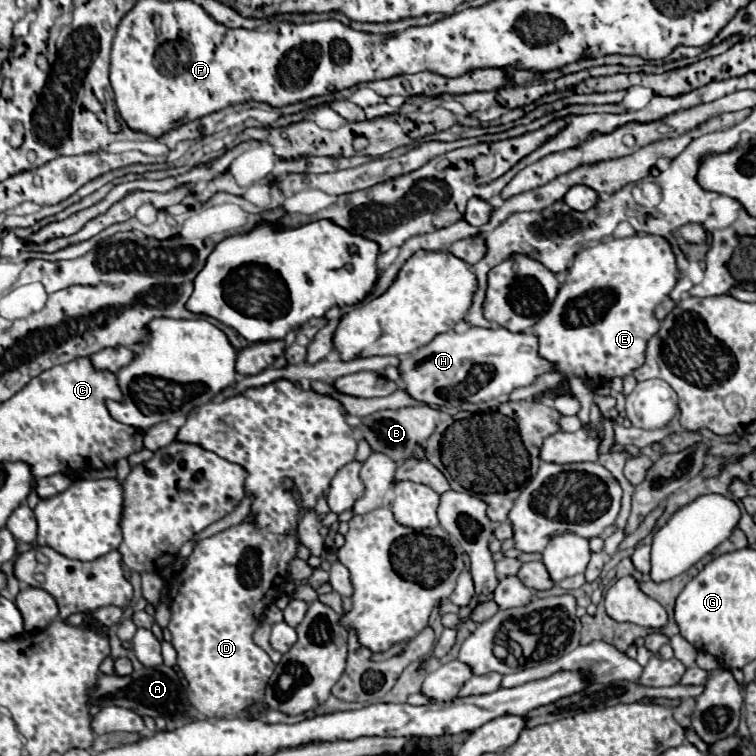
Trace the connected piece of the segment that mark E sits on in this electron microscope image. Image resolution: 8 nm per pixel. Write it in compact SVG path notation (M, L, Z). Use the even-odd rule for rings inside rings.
M636 234L636 236L628 236L628 238L610 238L610 240L604 240L604 242L598 242L594 246L588 246L588 248L582 248L572 266L568 268L568 278L566 278L566 284L560 288L552 308L534 324L534 332L540 340L540 356L544 356L546 360L552 360L556 364L558 370L562 370L568 376L576 374L580 376L584 382L586 382L586 376L588 376L588 382L590 382L590 388L596 390L598 386L602 386L604 382L610 382L614 376L626 376L626 374L632 374L634 368L642 366L644 362L644 350L646 350L646 342L658 332L660 328L660 322L654 318L654 308L664 300L668 298L668 294L674 290L674 286L678 284L678 264L676 264L676 256L672 252L672 246L670 242L664 238L664 236L652 236L652 234Z

